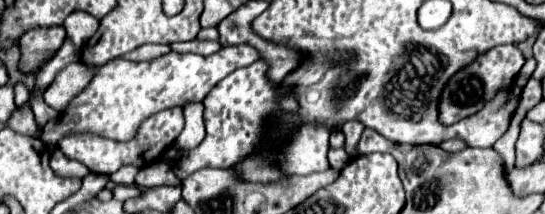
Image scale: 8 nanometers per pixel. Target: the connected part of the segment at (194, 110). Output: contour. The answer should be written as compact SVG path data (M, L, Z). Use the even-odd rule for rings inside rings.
M202 102L196 104L186 104L184 106L184 116L186 116L186 126L182 130L182 134L176 138L176 146L182 150L192 150L200 144L200 140L204 140L204 118L202 118L204 106Z

